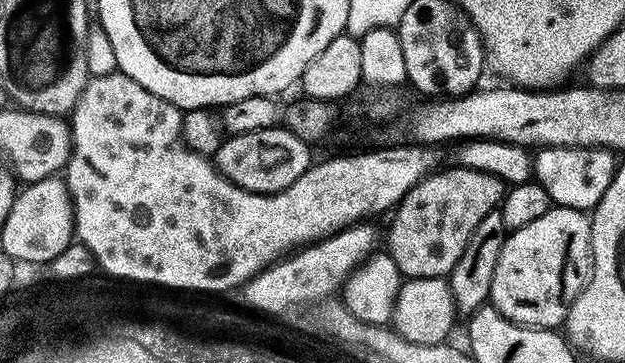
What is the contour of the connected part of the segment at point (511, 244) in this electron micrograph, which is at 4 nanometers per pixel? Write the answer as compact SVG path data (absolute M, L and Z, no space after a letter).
M550 206L541 217L504 237L499 262L489 287L492 307L514 324L545 326L553 311L564 313L591 275L591 219L589 212Z

